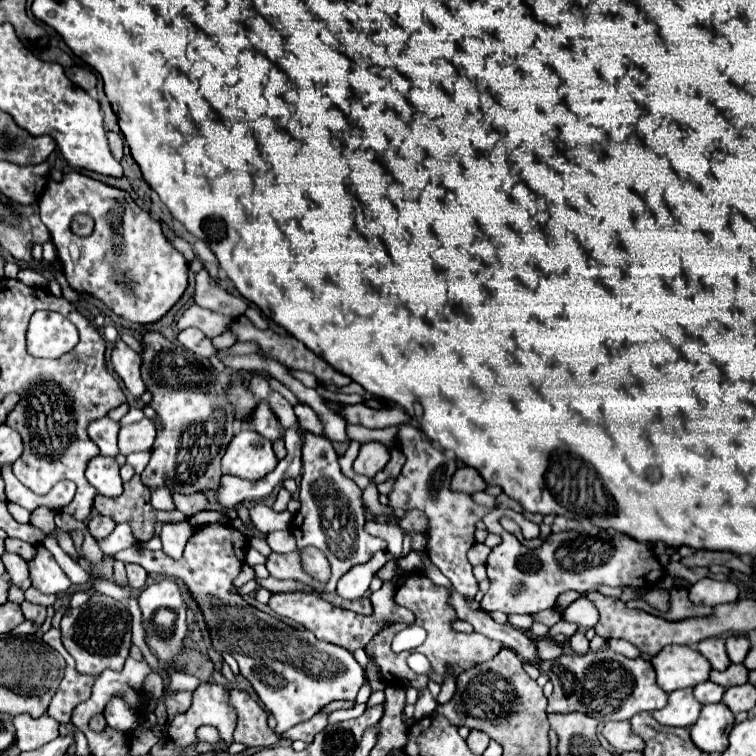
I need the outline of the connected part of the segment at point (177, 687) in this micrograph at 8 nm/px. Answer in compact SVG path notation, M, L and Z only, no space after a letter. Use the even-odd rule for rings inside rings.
M176 672L176 674L170 676L170 690L172 692L180 692L180 690L194 692L198 686L200 686L200 680L196 676L182 674L182 672Z

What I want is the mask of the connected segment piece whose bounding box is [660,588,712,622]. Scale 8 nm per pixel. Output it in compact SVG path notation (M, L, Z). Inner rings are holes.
M674 588L672 590L672 600L670 600L670 610L662 612L660 616L672 622L686 620L686 618L696 618L696 616L710 616L712 606L696 606L688 598L688 588Z

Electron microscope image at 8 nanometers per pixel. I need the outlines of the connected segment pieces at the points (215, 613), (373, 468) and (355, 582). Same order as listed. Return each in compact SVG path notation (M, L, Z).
M210 524L194 532L180 560L170 560L164 552L140 552L140 548L122 550L112 558L124 564L140 564L150 574L156 572L182 580L206 618L214 648L220 654L230 652L236 658L240 674L250 680L264 706L276 718L276 730L286 732L310 720L334 700L354 700L366 682L366 674L350 650L318 640L310 630L288 626L270 614L250 608L242 600L232 580L244 564L246 548L248 540L244 540L240 532L230 526Z
M366 442L362 444L360 454L354 462L354 470L358 474L374 478L374 474L380 472L388 460L390 460L390 452L382 442Z
M406 534L405 536L405 546L402 550L400 556L394 556L392 552L388 550L380 550L376 552L366 564L360 564L360 566L354 566L350 572L346 572L340 580L338 580L338 594L342 598L360 598L368 592L370 588L370 582L372 578L376 576L376 572L386 564L386 562L396 562L398 558L404 558L408 552L411 551L411 539Z

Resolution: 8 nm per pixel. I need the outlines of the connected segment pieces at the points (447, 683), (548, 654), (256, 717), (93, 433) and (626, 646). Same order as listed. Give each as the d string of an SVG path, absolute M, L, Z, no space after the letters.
M446 672L444 682L442 682L442 690L440 690L438 698L436 698L438 704L446 704L454 696L454 692L456 692L456 676L452 672Z
M532 636L532 642L538 650L540 660L554 660L554 658L560 658L564 652L560 644L556 644L552 638L546 638L546 636Z
M230 690L232 706L238 712L238 726L236 726L236 742L242 742L246 746L264 748L274 746L280 736L276 736L268 726L268 712L252 700L252 696L244 690Z
M110 418L92 420L88 424L88 436L100 448L102 456L116 456L118 454L118 430L120 430L120 424Z
M610 639L608 640L608 645L612 650L621 653L630 659L637 658L641 655L638 648L622 639Z

